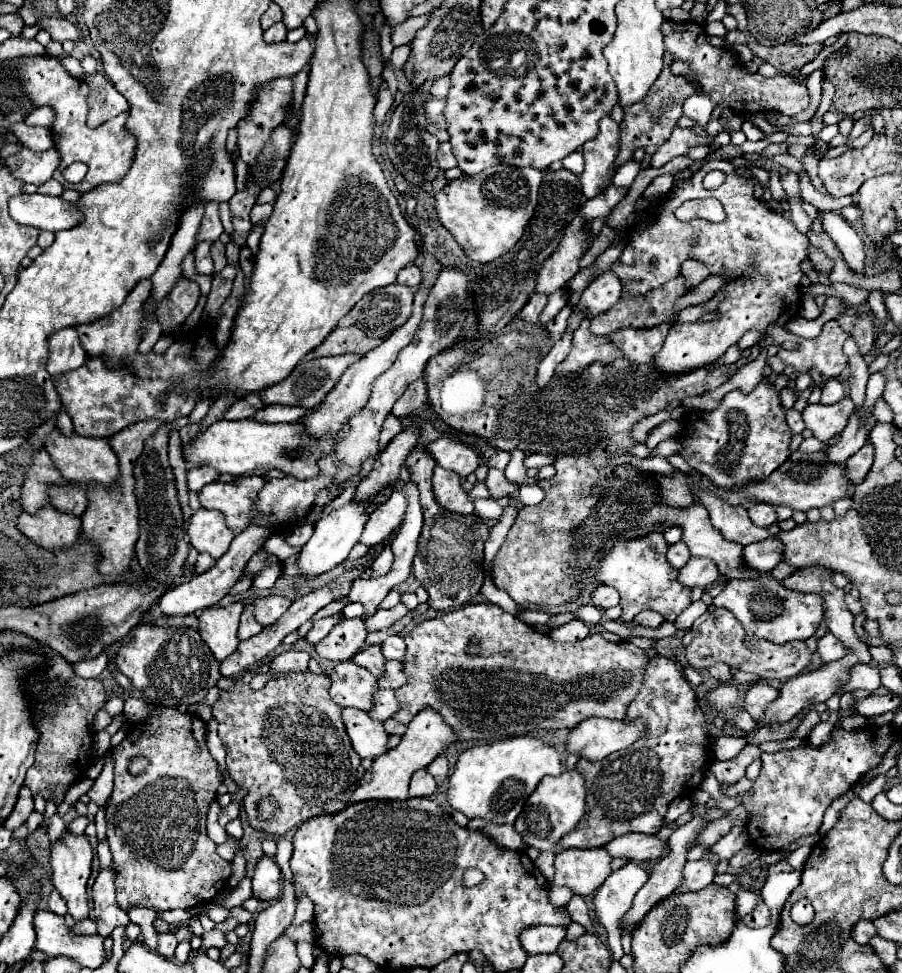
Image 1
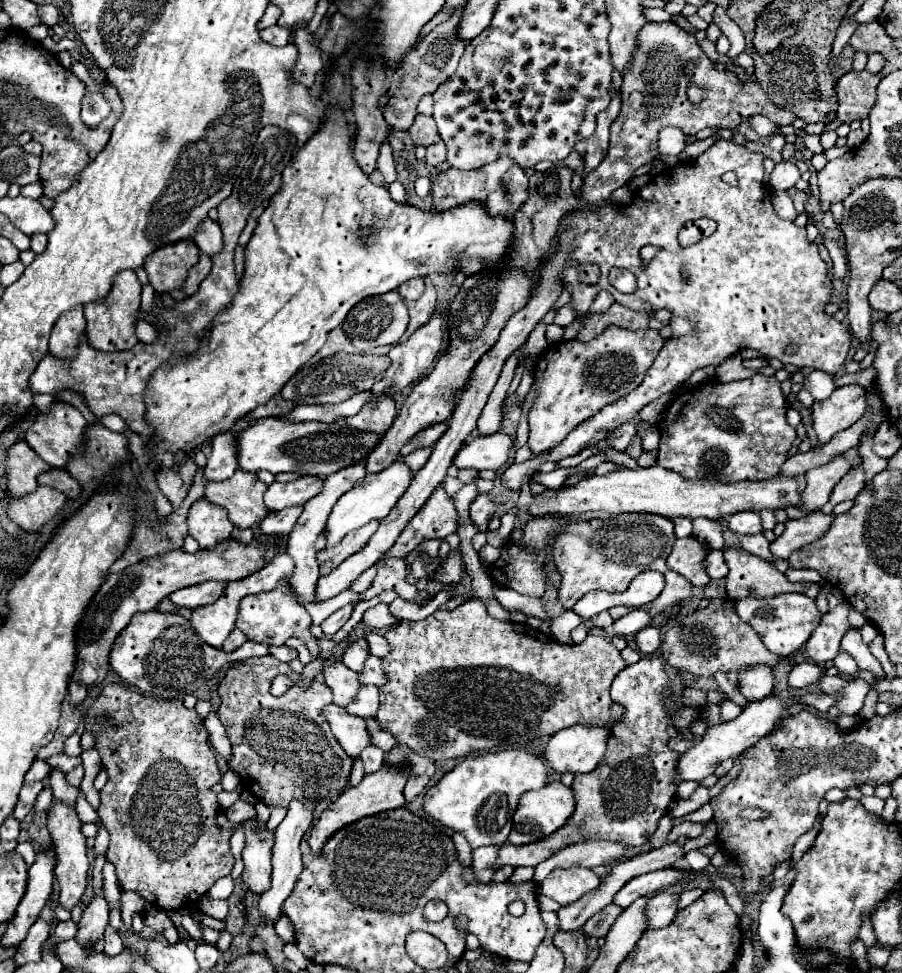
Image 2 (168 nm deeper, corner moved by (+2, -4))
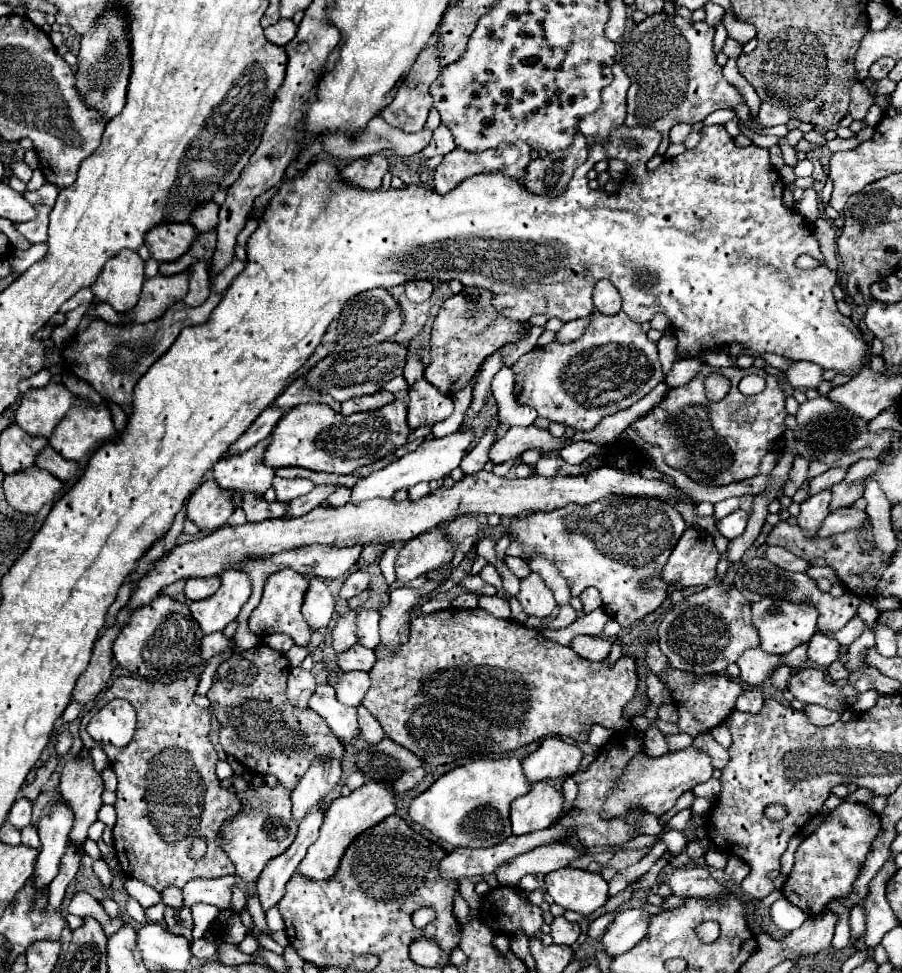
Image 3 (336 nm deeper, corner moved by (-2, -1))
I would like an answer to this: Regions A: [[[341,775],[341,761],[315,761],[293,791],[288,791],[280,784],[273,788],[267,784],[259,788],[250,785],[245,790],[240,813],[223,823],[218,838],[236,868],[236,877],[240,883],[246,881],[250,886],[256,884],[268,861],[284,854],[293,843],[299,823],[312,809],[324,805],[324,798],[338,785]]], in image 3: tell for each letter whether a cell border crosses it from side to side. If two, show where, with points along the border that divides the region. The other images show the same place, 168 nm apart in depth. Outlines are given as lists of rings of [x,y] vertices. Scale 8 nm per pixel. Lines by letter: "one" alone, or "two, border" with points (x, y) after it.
A: two, border (291, 791), (289, 796), (291, 803), (290, 816), (298, 824)

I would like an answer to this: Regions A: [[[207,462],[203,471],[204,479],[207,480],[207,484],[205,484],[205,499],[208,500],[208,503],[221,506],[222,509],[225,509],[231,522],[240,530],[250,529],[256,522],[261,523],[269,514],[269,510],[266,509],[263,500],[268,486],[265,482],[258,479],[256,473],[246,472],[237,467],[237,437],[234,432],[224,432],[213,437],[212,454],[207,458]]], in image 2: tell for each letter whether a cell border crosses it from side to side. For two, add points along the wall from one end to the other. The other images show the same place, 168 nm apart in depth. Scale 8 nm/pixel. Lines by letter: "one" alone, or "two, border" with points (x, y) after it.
A: two, border (237, 467), (225, 479), (207, 481)

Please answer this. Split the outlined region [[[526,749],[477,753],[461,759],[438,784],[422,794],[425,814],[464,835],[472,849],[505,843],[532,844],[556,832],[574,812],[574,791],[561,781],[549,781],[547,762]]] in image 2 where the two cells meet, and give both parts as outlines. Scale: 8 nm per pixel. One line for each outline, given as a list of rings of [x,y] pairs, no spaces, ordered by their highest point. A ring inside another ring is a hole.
[[[526,747],[469,755],[438,784],[422,794],[425,814],[454,833],[464,835],[472,849],[482,846],[500,847],[507,843],[513,815],[520,797],[528,791],[539,790],[549,781],[547,762]]]
[[[548,781],[539,790],[528,791],[520,797],[514,811],[513,823],[507,843],[514,845],[532,844],[556,832],[567,823],[575,808],[575,796],[572,787],[565,786],[561,781]]]

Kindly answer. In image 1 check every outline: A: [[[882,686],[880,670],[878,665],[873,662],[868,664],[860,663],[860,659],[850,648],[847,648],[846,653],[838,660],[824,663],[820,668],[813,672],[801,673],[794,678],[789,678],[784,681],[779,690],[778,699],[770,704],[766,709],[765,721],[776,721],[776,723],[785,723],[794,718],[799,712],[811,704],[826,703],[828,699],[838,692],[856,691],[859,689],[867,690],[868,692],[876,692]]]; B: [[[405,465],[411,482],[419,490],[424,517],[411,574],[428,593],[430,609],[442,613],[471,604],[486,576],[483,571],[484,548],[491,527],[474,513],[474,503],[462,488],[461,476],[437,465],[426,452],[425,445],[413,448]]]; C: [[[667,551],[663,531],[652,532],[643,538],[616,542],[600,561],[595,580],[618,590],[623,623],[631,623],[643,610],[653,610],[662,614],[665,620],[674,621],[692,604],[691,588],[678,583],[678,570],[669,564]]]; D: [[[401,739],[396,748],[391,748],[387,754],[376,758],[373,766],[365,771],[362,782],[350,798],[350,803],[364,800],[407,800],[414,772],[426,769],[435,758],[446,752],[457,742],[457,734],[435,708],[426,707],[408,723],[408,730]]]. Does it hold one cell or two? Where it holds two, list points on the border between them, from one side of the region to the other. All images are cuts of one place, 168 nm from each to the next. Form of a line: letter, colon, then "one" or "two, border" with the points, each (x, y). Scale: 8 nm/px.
A: two, border (861, 664), (857, 665), (849, 673), (849, 680), (841, 690)
B: two, border (436, 464), (433, 468), (431, 484), (437, 501), (442, 506), (456, 513), (473, 513)
C: one
D: one

